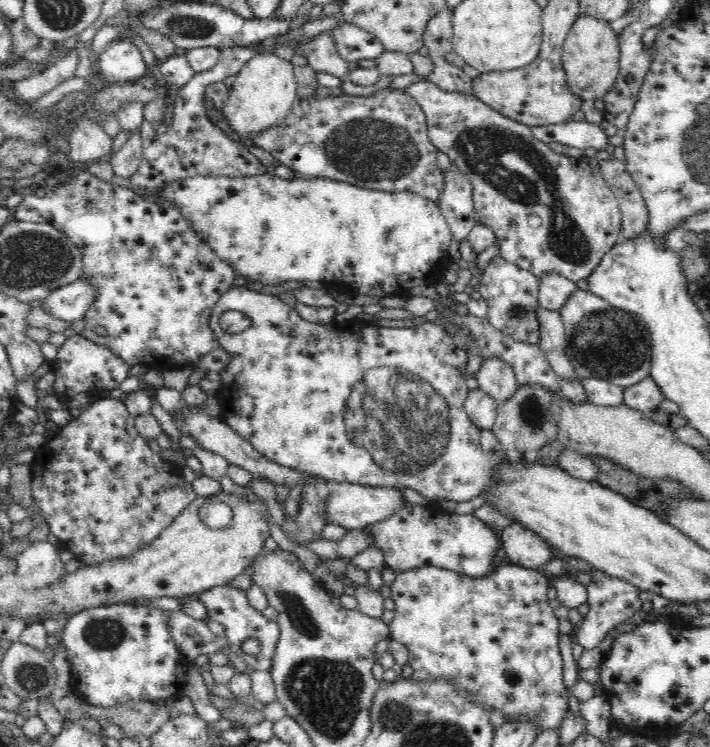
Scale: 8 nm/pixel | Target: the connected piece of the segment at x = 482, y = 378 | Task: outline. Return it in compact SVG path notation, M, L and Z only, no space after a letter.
M489 357L482 360L478 368L479 388L491 394L498 403L508 400L518 390L517 376L514 368L500 357Z

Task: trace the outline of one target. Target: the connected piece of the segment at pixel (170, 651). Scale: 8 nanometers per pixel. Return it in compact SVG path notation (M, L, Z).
M129 602L78 611L68 620L63 640L70 662L73 691L92 706L114 708L130 701L156 704L180 697L188 684L190 661L176 647L169 632L167 616L158 608Z

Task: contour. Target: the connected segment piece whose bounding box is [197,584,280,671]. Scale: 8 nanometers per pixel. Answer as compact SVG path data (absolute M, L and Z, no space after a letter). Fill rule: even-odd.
M226 584L210 588L197 594L197 600L204 605L208 612L208 621L216 621L226 629L227 644L240 659L254 671L270 671L272 656L276 650L277 640L280 637L280 628L277 622L270 622L258 610L255 610L248 601L248 592ZM246 638L258 638L262 642L262 650L258 656L242 653L240 644Z

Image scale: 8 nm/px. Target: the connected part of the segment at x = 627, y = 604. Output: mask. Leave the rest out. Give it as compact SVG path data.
M594 569L591 575L594 577L594 582L588 586L590 612L583 618L584 622L582 622L580 630L576 632L576 640L580 646L583 646L583 650L598 648L611 630L631 620L642 606L642 602L638 598L641 590L636 586L620 578L608 577L597 569Z

